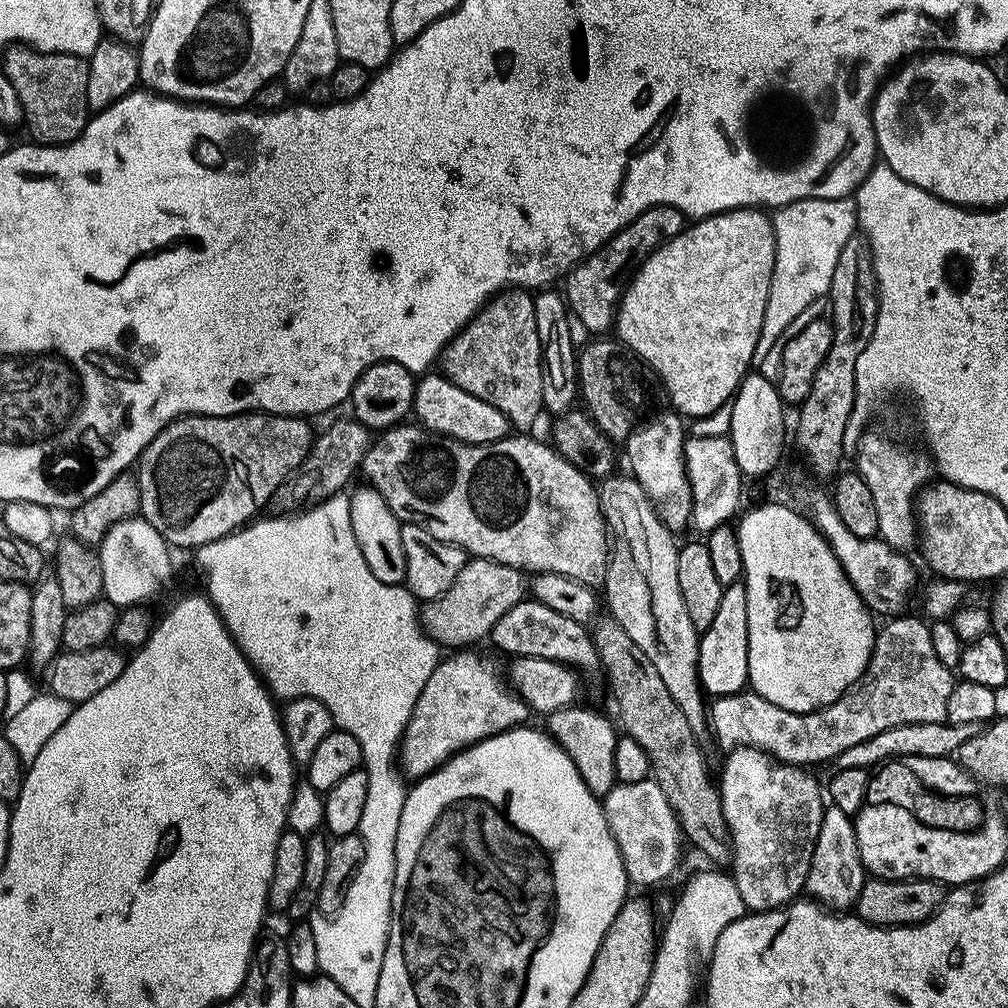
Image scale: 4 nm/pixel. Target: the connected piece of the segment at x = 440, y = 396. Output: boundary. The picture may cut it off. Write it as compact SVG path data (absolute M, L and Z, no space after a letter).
M442 374L425 375L417 383L414 416L429 432L460 440L463 444L493 444L508 439L510 435L508 416L502 414L502 410L494 410L490 402L482 402L482 398L474 398L474 394L466 394L466 390L451 384Z

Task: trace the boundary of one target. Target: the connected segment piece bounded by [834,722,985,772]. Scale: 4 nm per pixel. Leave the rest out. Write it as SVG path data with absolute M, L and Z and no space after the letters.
M903 724L894 730L886 730L886 734L878 734L878 738L870 738L870 742L862 742L862 746L854 746L846 750L834 761L836 772L842 770L858 770L866 768L875 769L883 766L889 760L895 760L902 756L914 758L934 758L935 760L947 760L955 757L970 738L978 738L983 734L985 725L982 724Z

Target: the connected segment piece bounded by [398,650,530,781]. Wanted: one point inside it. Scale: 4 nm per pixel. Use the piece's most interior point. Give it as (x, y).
(466, 702)

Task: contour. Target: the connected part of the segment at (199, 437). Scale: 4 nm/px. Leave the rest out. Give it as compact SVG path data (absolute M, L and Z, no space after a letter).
M250 412L243 416L186 416L175 420L173 424L165 428L162 434L158 434L156 441L146 449L138 461L138 469L140 468L140 472L138 471L140 482L139 515L146 522L150 522L150 526L154 526L154 530L158 530L158 534L162 534L162 538L167 540L173 549L192 548L191 550L199 550L208 544L225 540L233 532L238 532L245 527L257 514L260 514L255 514L255 512L262 511L271 500L273 503L274 497L284 487L289 477L303 469L306 458L312 453L314 443L314 431L312 432L312 428L308 424L311 423L299 416L270 416L263 412Z

